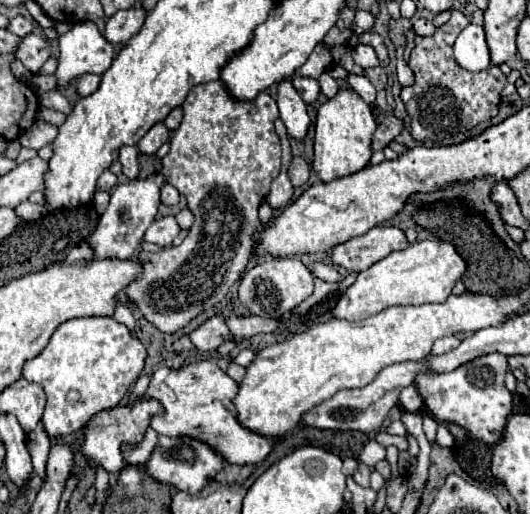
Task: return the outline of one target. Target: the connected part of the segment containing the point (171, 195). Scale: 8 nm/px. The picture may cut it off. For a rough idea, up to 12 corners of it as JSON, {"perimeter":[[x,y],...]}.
{"perimeter":[[171,184],[161,188],[161,202],[175,206],[179,192]]}

